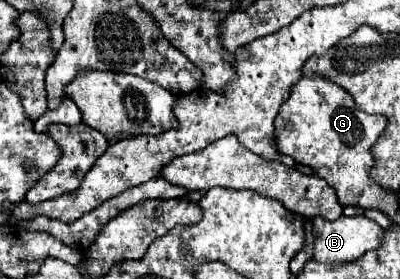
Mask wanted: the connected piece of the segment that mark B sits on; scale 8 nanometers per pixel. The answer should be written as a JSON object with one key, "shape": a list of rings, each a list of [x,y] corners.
{"shape":[[[340,215],[334,221],[328,221],[324,217],[314,217],[312,219],[312,233],[314,233],[314,259],[322,261],[322,263],[346,263],[346,261],[354,261],[358,257],[362,257],[366,251],[376,249],[380,245],[382,239],[382,227],[378,223],[374,223],[372,219],[364,217],[364,215],[354,215],[354,217],[346,217]]]}

